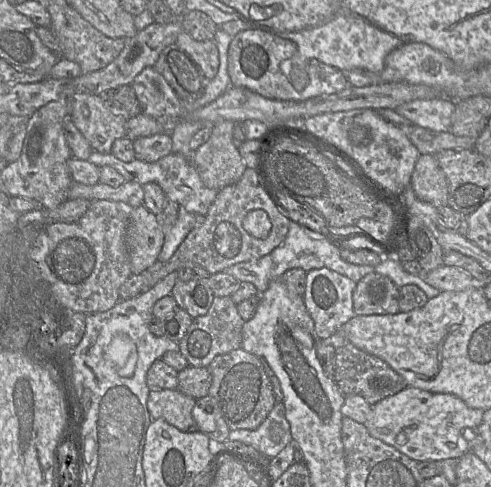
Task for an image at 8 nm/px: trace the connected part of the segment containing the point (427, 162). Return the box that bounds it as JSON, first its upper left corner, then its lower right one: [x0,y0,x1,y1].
[410,154,448,208]

